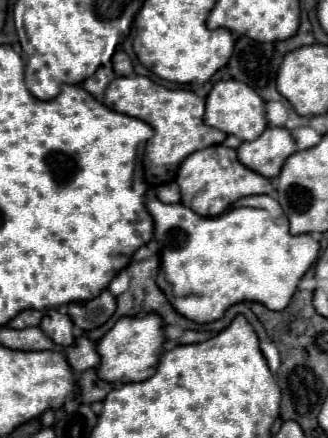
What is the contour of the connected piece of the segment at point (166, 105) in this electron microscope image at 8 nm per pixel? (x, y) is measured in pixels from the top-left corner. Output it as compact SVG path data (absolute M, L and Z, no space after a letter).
M146 76L114 78L106 88L104 104L114 112L124 112L128 116L140 118L154 128L154 136L148 140L144 150L144 174L148 186L152 188L172 182L176 178L178 166L194 150L204 150L206 146L222 144L226 140L226 134L204 124L204 100L200 96L184 88L168 90L154 84Z

